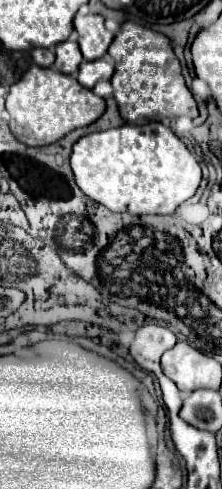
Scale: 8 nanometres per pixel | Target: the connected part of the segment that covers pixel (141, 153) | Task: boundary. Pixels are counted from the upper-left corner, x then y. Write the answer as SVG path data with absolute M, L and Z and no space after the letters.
M147 123L141 127L123 125L117 129L107 129L101 133L89 133L73 145L71 169L81 191L93 201L105 205L117 213L131 215L173 215L175 209L195 195L201 183L201 167L197 159L189 153L183 141L163 123Z

